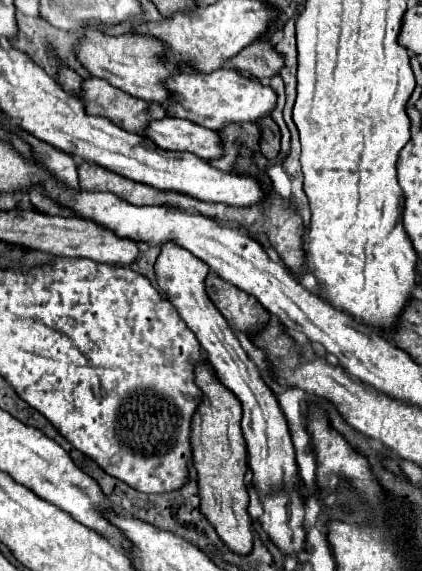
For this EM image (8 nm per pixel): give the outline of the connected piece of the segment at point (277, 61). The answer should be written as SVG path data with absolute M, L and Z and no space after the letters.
M253 42L247 48L243 48L231 62L231 68L249 72L255 78L271 78L279 74L283 68L283 56L275 52L273 44L269 42Z

